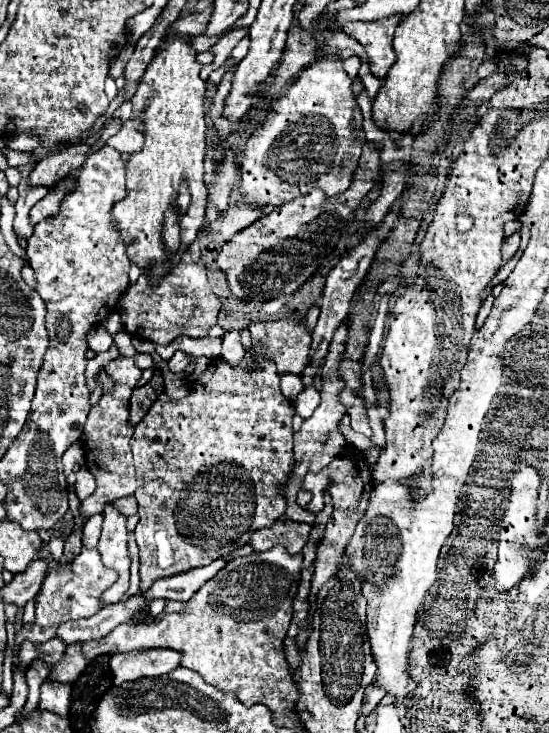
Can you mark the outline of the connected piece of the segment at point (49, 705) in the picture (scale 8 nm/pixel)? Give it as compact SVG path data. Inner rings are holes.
M47 677L41 685L41 701L39 707L51 713L57 713L59 717L67 717L69 713L69 703L71 703L71 683L61 683L53 681Z

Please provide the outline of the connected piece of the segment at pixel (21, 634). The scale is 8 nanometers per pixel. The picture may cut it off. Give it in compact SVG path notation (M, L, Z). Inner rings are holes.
M85 549L73 559L71 565L67 567L55 567L53 571L47 573L43 587L37 595L37 605L35 605L35 625L33 627L21 627L15 633L15 649L19 649L19 645L29 639L33 643L43 643L55 637L55 629L59 623L65 623L69 619L81 619L81 617L91 617L93 613L97 613L101 609L99 599L101 593L117 579L117 573L113 573L111 569L105 569L99 557L97 549Z

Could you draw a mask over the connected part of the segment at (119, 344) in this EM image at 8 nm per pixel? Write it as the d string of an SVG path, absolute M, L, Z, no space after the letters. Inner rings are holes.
M123 329L121 331L117 331L115 335L113 335L113 339L115 339L115 347L119 349L119 353L121 355L127 355L127 357L133 357L137 351L133 349L133 345L131 345L131 335L129 333L125 333Z

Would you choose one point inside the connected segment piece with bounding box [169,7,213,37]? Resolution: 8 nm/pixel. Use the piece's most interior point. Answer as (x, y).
(194, 24)

